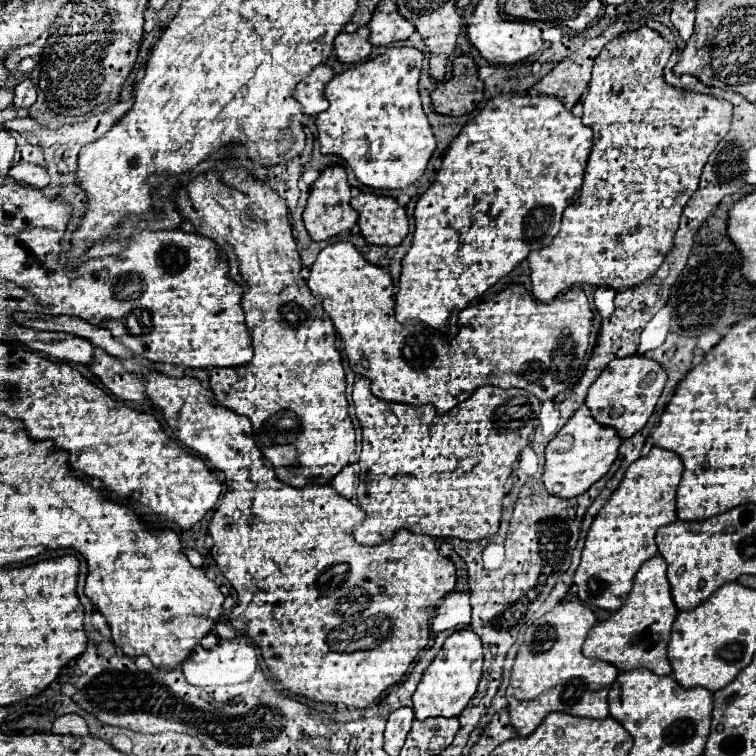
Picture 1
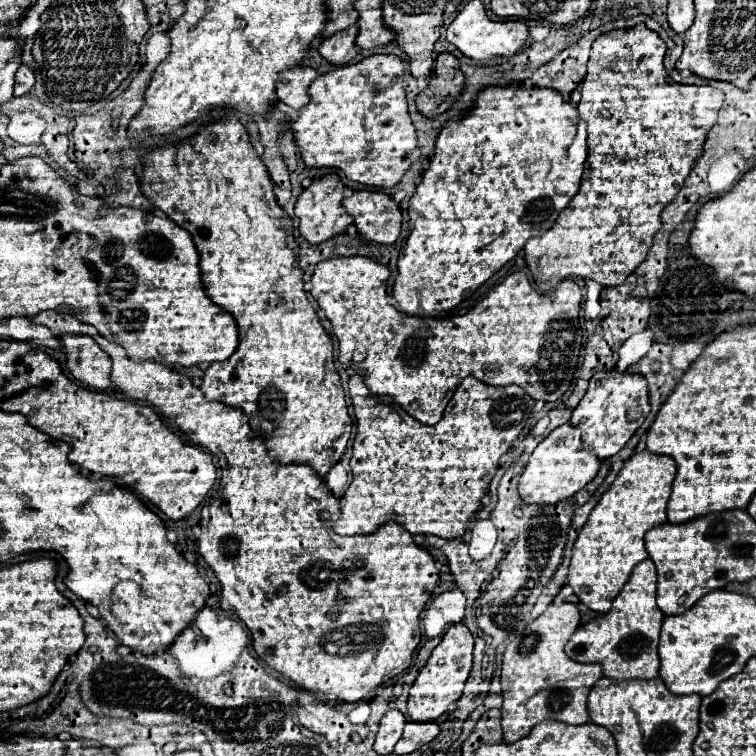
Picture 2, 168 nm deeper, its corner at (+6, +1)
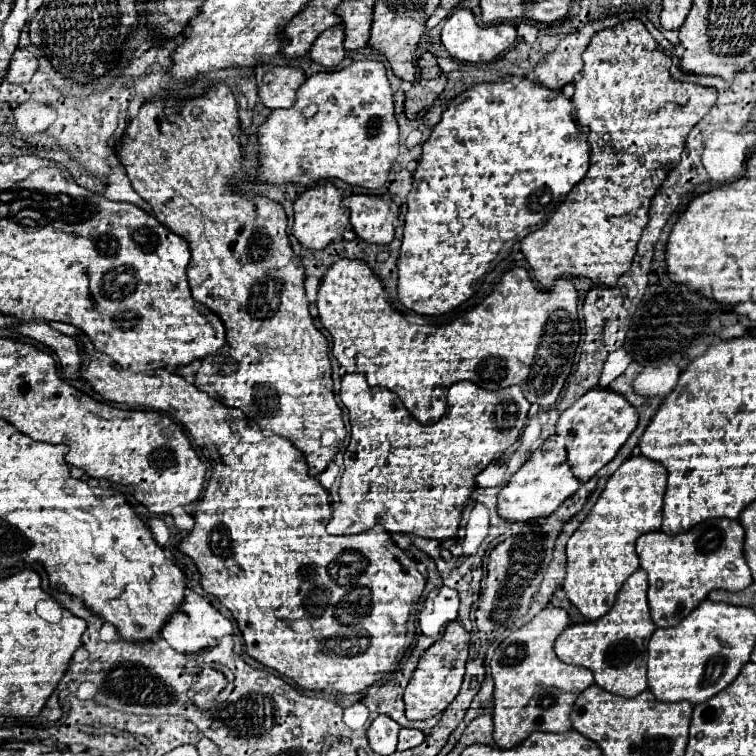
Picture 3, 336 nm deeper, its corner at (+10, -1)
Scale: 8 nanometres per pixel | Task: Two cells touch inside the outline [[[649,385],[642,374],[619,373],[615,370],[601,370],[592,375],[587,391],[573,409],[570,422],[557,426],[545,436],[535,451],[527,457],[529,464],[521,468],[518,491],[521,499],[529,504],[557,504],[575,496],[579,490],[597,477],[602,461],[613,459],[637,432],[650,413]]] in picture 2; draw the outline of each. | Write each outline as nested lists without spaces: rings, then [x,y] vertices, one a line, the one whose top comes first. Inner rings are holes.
[[[601,370],[592,375],[587,391],[573,409],[572,426],[581,430],[584,446],[589,447],[601,461],[613,459],[637,432],[650,413],[649,385],[642,374]]]
[[[570,422],[557,426],[545,436],[535,451],[526,458],[529,464],[521,468],[518,491],[529,504],[557,504],[575,496],[597,477],[602,461],[589,447],[584,446],[581,430]]]

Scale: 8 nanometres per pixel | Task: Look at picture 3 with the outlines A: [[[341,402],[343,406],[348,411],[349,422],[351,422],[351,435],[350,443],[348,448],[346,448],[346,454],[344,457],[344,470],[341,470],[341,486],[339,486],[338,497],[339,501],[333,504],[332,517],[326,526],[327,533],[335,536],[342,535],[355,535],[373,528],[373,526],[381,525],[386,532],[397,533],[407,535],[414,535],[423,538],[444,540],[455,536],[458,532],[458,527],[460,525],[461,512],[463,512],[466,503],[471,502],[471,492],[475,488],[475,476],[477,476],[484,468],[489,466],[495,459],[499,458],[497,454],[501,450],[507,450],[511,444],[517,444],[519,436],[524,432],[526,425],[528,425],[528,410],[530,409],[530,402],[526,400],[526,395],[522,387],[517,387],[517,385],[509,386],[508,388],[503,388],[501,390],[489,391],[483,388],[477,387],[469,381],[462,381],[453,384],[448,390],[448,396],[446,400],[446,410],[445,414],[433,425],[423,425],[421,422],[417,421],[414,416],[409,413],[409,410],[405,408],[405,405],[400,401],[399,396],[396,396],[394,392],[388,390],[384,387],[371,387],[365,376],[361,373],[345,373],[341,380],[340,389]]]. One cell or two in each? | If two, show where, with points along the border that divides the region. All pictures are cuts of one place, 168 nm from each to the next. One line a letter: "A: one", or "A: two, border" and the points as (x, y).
A: one

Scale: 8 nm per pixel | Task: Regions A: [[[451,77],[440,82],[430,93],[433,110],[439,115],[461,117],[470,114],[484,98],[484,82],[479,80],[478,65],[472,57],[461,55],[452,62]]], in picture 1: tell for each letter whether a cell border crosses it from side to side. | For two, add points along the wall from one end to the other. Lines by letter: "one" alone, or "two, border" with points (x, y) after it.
A: one

